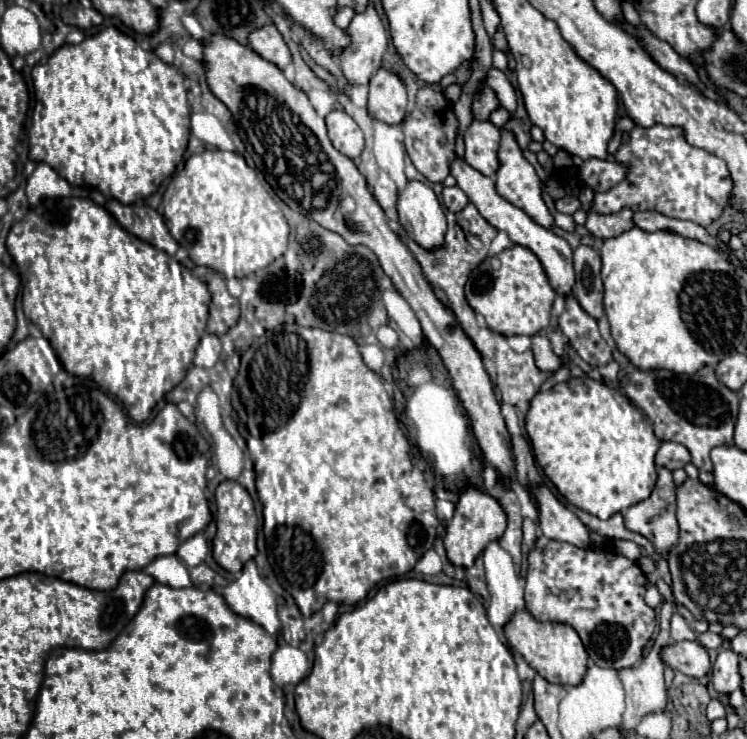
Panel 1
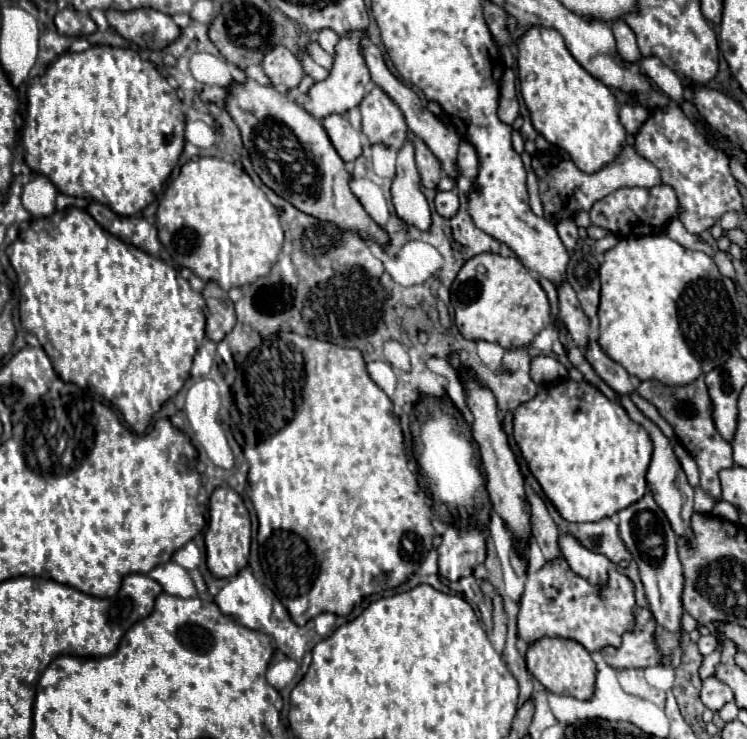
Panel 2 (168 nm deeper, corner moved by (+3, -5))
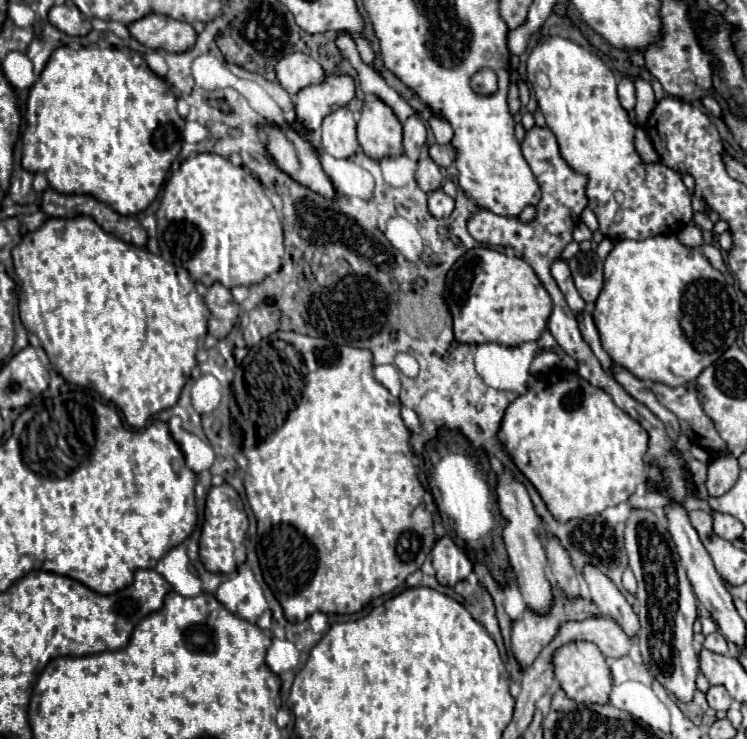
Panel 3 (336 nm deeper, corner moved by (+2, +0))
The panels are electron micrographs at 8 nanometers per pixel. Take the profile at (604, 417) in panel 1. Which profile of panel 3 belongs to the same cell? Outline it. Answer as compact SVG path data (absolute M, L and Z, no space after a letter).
M556 371L542 381L534 381L524 395L516 397L504 413L500 443L520 473L540 491L548 511L560 523L598 515L606 507L620 505L646 481L644 457L648 451L648 433L628 413L616 407L606 391L590 385L576 371Z

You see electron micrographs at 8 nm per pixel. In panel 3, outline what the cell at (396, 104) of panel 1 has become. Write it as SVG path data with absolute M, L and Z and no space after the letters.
M368 99L358 121L358 143L362 151L380 161L388 155L402 155L402 125L392 109L380 99Z

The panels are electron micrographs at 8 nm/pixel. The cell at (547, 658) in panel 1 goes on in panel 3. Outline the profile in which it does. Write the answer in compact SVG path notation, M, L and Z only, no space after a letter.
M574 641L568 645L562 645L554 653L554 673L560 683L560 687L566 691L566 695L580 703L598 703L606 705L610 699L612 689L612 671L606 665L606 657L602 651L588 641Z

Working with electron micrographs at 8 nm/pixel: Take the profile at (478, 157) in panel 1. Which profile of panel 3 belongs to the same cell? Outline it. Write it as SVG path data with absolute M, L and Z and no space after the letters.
M434 143L432 147L428 147L428 155L440 165L440 167L448 167L448 165L452 165L452 161L454 161L454 149L452 149L452 145L438 145L438 143Z

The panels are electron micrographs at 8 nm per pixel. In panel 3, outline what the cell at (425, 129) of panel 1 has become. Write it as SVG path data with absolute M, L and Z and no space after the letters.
M422 155L422 157L418 159L416 183L420 185L420 189L422 189L424 193L430 193L430 191L440 189L440 183L442 183L440 167L438 167L428 155Z

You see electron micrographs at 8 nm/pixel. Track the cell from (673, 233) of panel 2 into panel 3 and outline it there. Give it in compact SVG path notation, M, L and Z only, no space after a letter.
M702 245L702 249L704 249L704 255L706 255L706 259L718 269L718 271L722 271L722 273L726 273L726 275L730 275L728 273L728 269L726 269L726 265L724 265L724 261L722 261L722 255L720 255L720 251L716 249L716 247L712 247L712 245Z

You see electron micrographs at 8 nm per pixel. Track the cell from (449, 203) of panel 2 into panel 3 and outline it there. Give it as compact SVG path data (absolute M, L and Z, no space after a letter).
M436 189L432 193L428 193L428 211L436 217L436 219L442 219L442 217L448 217L454 209L454 199L448 197L442 189Z

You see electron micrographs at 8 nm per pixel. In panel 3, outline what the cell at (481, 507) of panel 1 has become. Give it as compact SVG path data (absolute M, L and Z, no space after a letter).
M442 537L436 541L432 549L432 565L436 569L438 583L448 587L464 581L472 571L472 559L450 537Z

